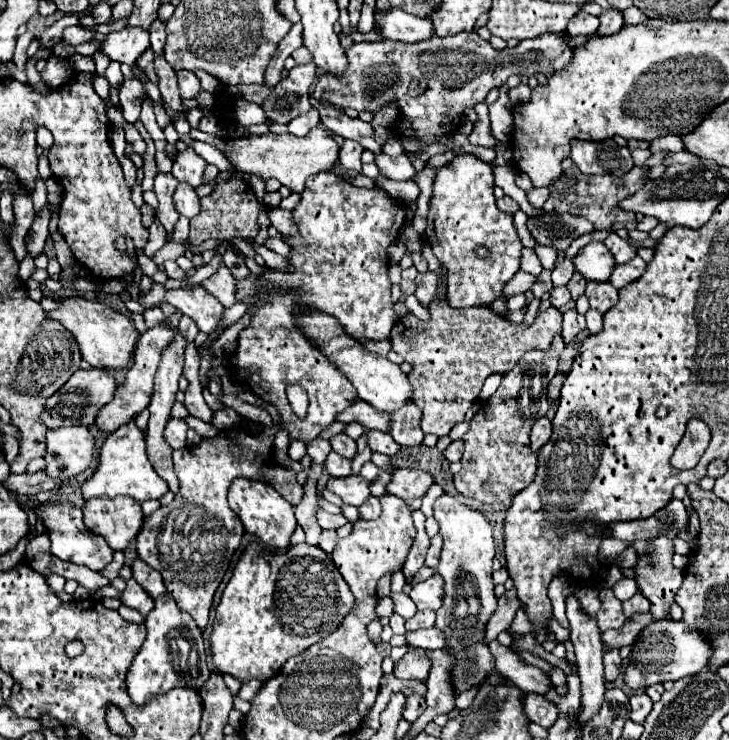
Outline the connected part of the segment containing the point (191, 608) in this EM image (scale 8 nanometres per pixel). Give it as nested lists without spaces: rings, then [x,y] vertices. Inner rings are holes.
[[[279,426],[265,428],[257,436],[247,436],[245,432],[225,432],[211,440],[205,440],[193,448],[183,448],[173,452],[175,472],[181,480],[179,494],[173,504],[161,506],[155,514],[145,518],[143,528],[137,536],[137,554],[153,570],[163,576],[167,592],[173,596],[181,612],[189,612],[201,630],[207,628],[209,608],[213,594],[229,568],[233,552],[239,548],[243,538],[243,524],[239,516],[227,504],[229,484],[243,476],[263,480],[275,486],[279,494],[293,506],[303,498],[303,486],[297,484],[295,472],[287,468],[263,468],[273,450],[273,436]],[[229,436],[241,436],[239,442],[223,444],[221,440]],[[263,468],[263,476],[259,476]]]

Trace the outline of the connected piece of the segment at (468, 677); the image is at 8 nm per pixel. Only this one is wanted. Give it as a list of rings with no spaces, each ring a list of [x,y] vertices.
[[[443,494],[435,500],[435,520],[439,522],[439,534],[443,536],[437,572],[445,580],[443,608],[437,610],[435,626],[445,632],[447,650],[457,658],[453,666],[453,684],[457,692],[461,692],[479,684],[495,668],[495,660],[487,644],[481,640],[485,622],[497,608],[497,598],[493,596],[495,584],[491,580],[491,564],[495,556],[493,526],[483,512],[457,502],[449,494]]]

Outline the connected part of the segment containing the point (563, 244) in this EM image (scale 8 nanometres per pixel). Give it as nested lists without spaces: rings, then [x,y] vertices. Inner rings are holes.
[[[545,212],[537,220],[529,218],[527,228],[539,244],[551,246],[559,252],[567,250],[577,236],[593,232],[593,226],[587,220],[577,220],[577,216],[569,216],[569,214],[557,216],[557,214],[545,214]]]

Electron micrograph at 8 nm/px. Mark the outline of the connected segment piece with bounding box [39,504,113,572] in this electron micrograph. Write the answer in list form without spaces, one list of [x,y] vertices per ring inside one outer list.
[[[41,506],[39,508],[39,516],[43,518],[43,524],[49,532],[51,538],[51,554],[59,556],[61,560],[73,562],[73,564],[81,564],[87,566],[95,572],[101,572],[111,560],[113,560],[113,550],[109,548],[109,544],[105,542],[103,536],[93,534],[85,522],[83,522],[83,512],[81,508],[75,506]]]

